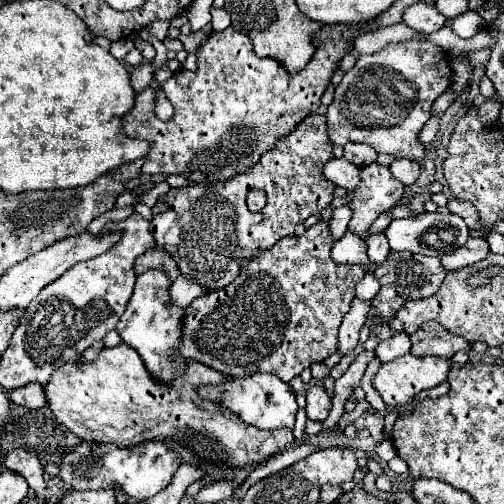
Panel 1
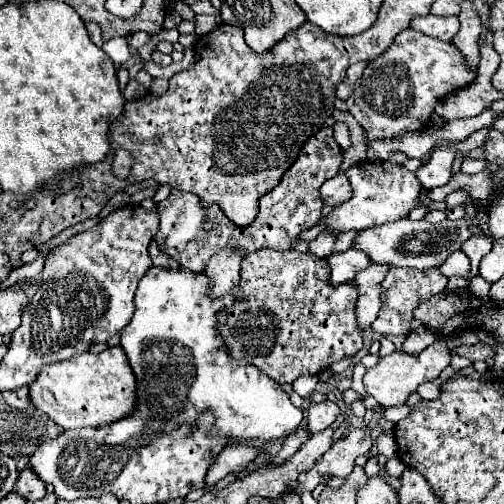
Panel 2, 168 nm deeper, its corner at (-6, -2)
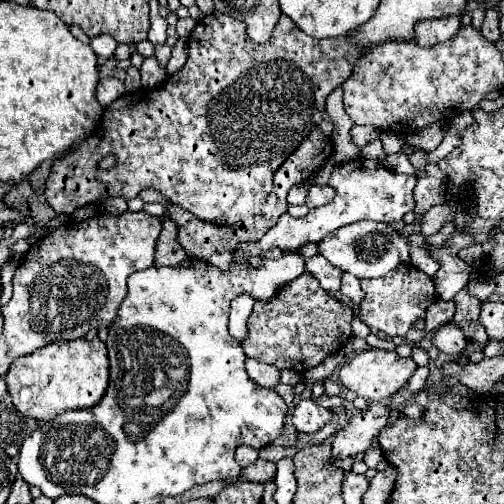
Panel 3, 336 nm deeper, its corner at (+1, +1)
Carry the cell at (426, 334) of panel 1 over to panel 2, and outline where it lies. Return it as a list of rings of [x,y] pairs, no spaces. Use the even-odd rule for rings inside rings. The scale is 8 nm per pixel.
[[[477,343],[477,345],[459,345],[455,349],[451,349],[451,357],[459,355],[459,357],[467,357],[471,361],[485,361],[487,357],[493,357],[493,345],[489,343]]]

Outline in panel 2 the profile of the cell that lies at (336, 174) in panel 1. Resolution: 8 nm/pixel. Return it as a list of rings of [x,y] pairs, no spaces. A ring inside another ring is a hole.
[[[345,171],[327,179],[321,187],[321,195],[323,195],[323,201],[327,205],[339,205],[339,203],[351,199],[353,191],[351,191],[351,183],[349,183]]]

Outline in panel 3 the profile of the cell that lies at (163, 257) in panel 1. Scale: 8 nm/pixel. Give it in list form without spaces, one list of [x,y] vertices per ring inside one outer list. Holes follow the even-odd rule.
[[[162,220],[164,228],[160,234],[160,246],[156,248],[156,264],[158,266],[174,266],[186,258],[184,248],[178,244],[178,226],[174,220]]]

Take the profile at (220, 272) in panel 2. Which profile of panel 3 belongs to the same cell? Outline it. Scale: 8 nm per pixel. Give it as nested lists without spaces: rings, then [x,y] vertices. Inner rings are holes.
[[[356,158],[342,162],[334,168],[330,174],[328,186],[336,190],[336,196],[330,204],[320,206],[310,210],[304,218],[294,218],[288,212],[280,216],[276,226],[272,226],[260,242],[250,242],[250,244],[240,244],[232,256],[236,262],[246,262],[246,256],[260,256],[262,252],[270,248],[280,248],[280,250],[298,250],[300,246],[308,242],[320,240],[320,236],[326,236],[328,232],[334,232],[340,226],[358,222],[358,220],[376,220],[376,222],[392,222],[392,220],[402,220],[404,214],[414,210],[414,196],[412,190],[416,186],[416,176],[406,176],[398,174],[392,170],[386,170],[380,162],[368,160],[368,158]]]

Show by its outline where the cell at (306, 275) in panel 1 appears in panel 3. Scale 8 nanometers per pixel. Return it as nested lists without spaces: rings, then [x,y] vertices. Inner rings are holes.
[[[304,272],[284,292],[280,292],[276,300],[254,304],[248,318],[248,340],[242,342],[242,348],[248,358],[272,364],[278,370],[288,368],[304,374],[318,366],[326,356],[338,352],[352,338],[352,318],[354,310],[350,306],[328,296],[328,292],[320,290],[316,280]]]

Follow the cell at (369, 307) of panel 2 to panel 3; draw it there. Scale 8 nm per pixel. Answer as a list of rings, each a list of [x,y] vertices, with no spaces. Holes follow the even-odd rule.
[[[342,274],[340,292],[342,292],[344,296],[350,296],[356,306],[358,306],[360,300],[364,298],[364,292],[362,292],[362,288],[360,288],[360,280],[358,280],[356,276],[352,276],[352,274]]]

